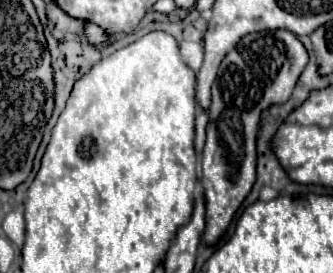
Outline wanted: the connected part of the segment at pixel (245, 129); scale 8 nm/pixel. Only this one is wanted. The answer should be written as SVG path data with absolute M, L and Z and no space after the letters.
M290 31L250 33L224 57L212 85L210 123L202 151L206 233L204 243L212 245L228 229L234 213L250 193L256 179L256 137L260 115L270 105L284 105L308 63L308 51Z

